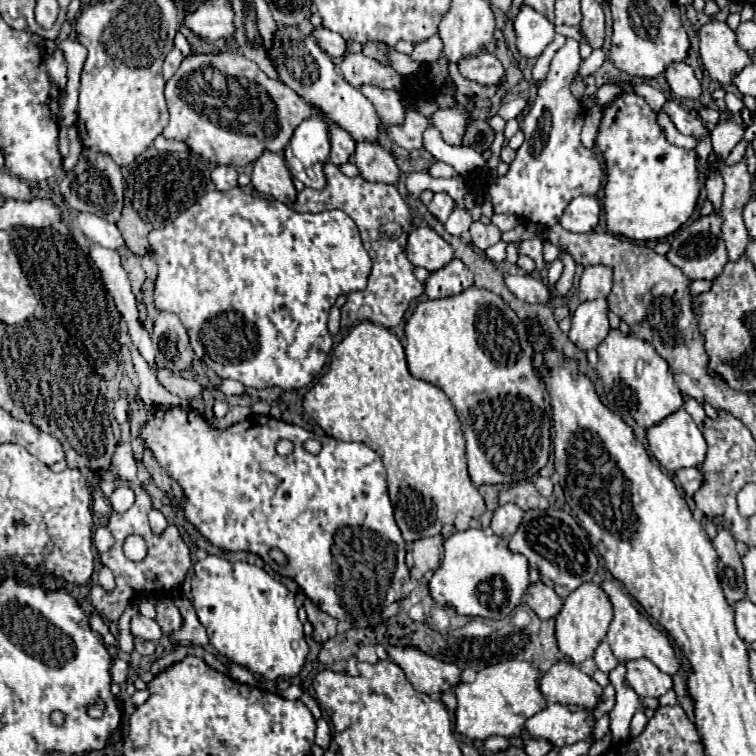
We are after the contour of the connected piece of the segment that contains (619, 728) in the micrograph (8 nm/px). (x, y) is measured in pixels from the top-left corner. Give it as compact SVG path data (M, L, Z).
M620 664L618 668L614 668L608 674L610 684L616 690L616 704L610 712L610 732L614 736L614 742L630 738L630 720L632 720L634 712L640 708L640 698L626 684L624 672L626 672L626 668L624 668L624 664Z

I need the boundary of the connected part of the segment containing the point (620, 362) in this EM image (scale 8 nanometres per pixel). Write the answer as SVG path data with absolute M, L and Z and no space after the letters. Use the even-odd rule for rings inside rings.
M610 328L604 342L598 346L596 376L602 380L604 388L612 392L614 412L620 416L632 416L642 428L656 424L656 420L664 420L664 416L670 416L684 404L668 362L654 350L650 342L634 336L632 332L622 334L620 328Z

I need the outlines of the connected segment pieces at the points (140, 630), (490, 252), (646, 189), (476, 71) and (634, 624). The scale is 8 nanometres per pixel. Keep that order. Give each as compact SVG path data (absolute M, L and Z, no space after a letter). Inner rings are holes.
M134 614L132 616L132 622L130 622L130 630L136 638L142 638L142 640L152 640L152 642L158 642L160 636L162 636L162 628L158 626L156 620L152 618L146 618L142 614Z
M496 242L484 250L484 256L492 262L502 262L506 258L506 242Z
M622 92L602 112L596 146L606 162L606 186L604 186L604 218L612 234L622 234L630 240L660 240L674 234L692 214L700 194L698 158L694 150L684 150L670 144L656 122L656 110L648 106L644 98L634 92Z
M480 50L478 56L468 56L458 62L460 74L482 86L498 86L506 78L506 70L500 60L488 50Z
M606 580L600 586L608 594L608 598L612 602L612 608L614 608L614 620L612 620L612 624L608 628L608 636L606 636L614 656L620 662L626 662L626 660L632 660L632 658L648 658L666 674L678 672L682 662L680 662L680 658L678 658L668 634L664 634L662 630L654 628L652 622L644 614L640 614L637 604L618 582Z

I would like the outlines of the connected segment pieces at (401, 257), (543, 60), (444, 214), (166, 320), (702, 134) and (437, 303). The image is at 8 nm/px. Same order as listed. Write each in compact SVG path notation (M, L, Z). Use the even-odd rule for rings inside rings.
M332 162L324 164L324 174L326 174L326 180L328 180L326 188L320 190L320 192L316 192L312 188L304 188L296 196L296 202L292 204L292 208L296 212L322 212L322 210L334 210L334 208L344 210L356 222L356 226L360 230L360 236L362 236L362 244L364 244L364 248L368 250L368 254L372 258L372 272L370 272L366 288L350 292L346 304L342 306L342 326L350 328L350 326L354 326L362 320L368 320L368 322L374 322L374 324L380 324L380 326L386 326L386 328L394 328L394 326L400 324L400 320L402 320L404 312L408 310L410 302L424 292L424 284L416 280L414 266L406 258L406 238L408 238L408 232L410 232L410 210L408 210L406 202L402 200L402 196L398 194L394 184L368 182L362 176L348 178Z
M557 33L554 37L554 40L548 44L542 54L537 58L532 69L532 76L536 85L540 84L540 82L546 77L552 58L558 49L564 45L565 40L566 38L564 38L564 36Z
M434 194L432 202L428 204L428 210L434 218L438 218L444 224L454 210L454 200L448 194Z
M158 312L154 320L152 340L156 342L160 354L156 356L158 366L170 368L174 372L188 370L194 362L194 350L188 342L188 334L180 318L172 312Z
M666 100L666 104L662 106L662 110L670 116L670 120L676 124L676 128L678 128L682 134L694 136L696 140L702 140L702 138L708 138L708 136L710 136L710 130L704 126L704 122L700 120L700 116L690 114L688 110L684 110L684 108L682 108L680 104L676 104L674 100Z
M470 286L456 296L420 302L406 320L404 334L410 374L442 388L456 408L466 438L468 472L474 486L518 484L544 468L550 454L550 418L546 416L544 388L532 366L530 332L498 294Z

